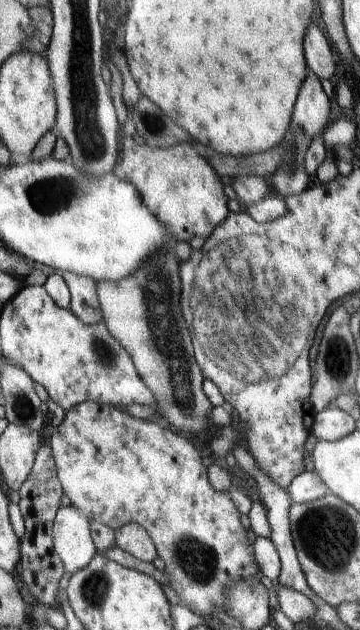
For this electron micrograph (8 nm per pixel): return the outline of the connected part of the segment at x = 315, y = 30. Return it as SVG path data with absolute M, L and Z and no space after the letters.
M309 21L307 25L303 49L308 70L311 70L317 79L333 77L339 63L337 55L314 21Z

